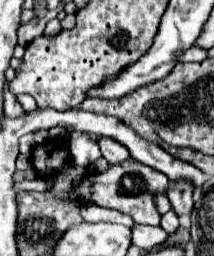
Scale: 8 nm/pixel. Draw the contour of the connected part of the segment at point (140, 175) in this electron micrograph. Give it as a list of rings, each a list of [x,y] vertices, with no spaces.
[[[129,158],[125,162],[111,164],[105,172],[97,172],[97,170],[87,172],[85,178],[81,180],[81,184],[69,194],[69,200],[73,200],[73,202],[81,200],[83,204],[97,204],[103,208],[113,208],[123,214],[129,214],[137,224],[159,226],[161,214],[155,208],[153,196],[157,192],[163,194],[167,186],[169,186],[169,178],[165,178],[165,174]]]

